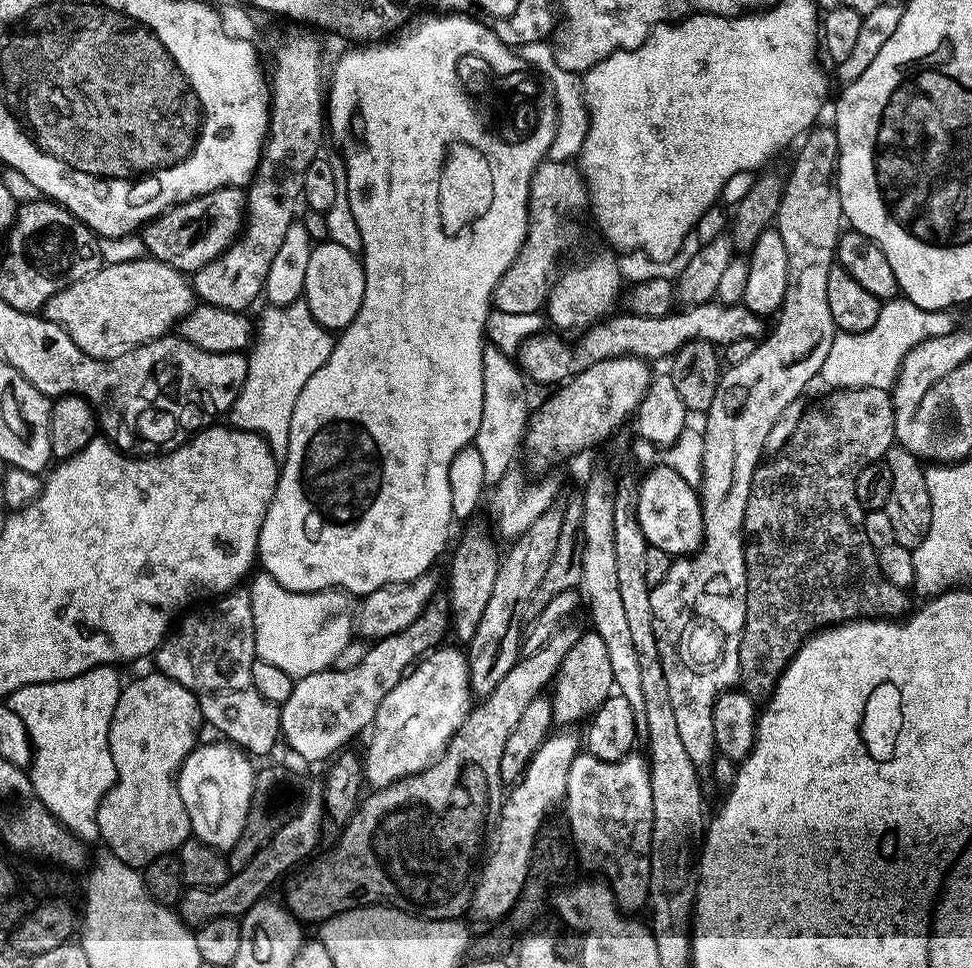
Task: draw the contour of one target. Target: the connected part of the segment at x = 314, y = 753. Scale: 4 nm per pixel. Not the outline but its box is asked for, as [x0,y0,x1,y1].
[279,598,450,760]

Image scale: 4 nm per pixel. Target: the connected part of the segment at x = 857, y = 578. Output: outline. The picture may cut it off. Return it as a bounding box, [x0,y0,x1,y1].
[739,388,910,698]

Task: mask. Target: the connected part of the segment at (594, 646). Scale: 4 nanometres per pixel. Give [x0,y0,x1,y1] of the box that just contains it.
[551,630,614,726]

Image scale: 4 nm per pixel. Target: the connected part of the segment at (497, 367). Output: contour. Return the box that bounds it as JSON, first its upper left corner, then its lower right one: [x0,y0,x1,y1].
[472,345,529,487]

